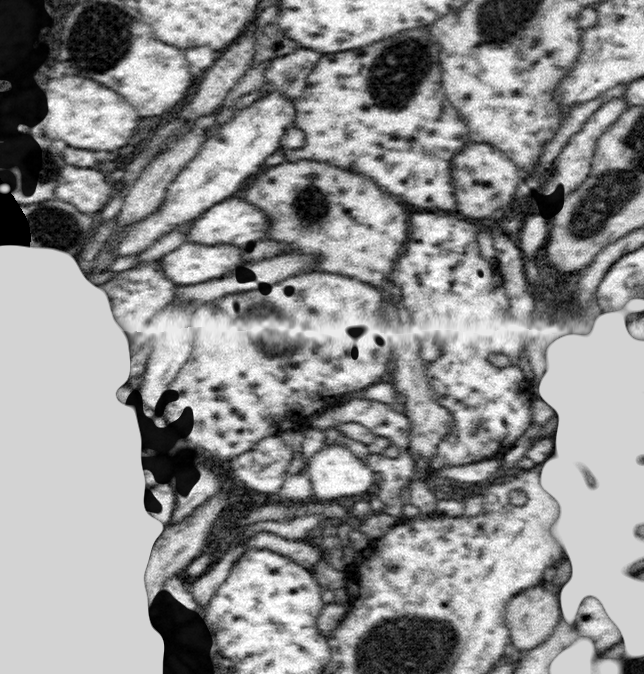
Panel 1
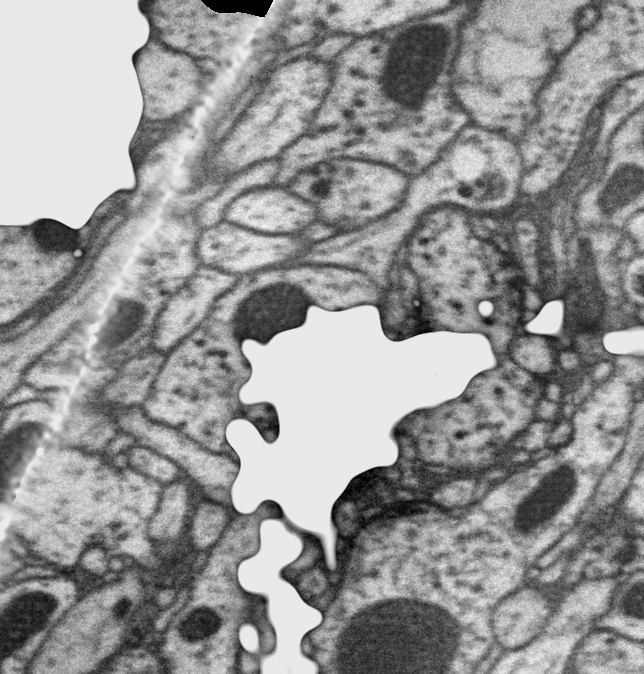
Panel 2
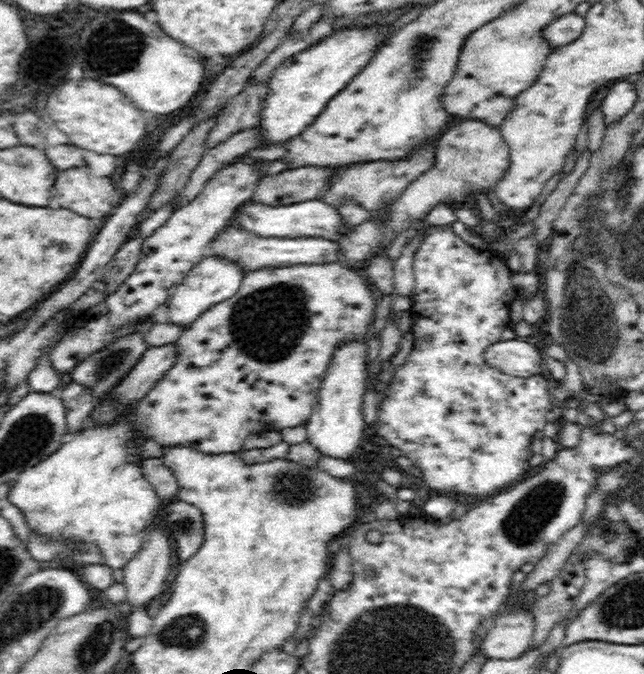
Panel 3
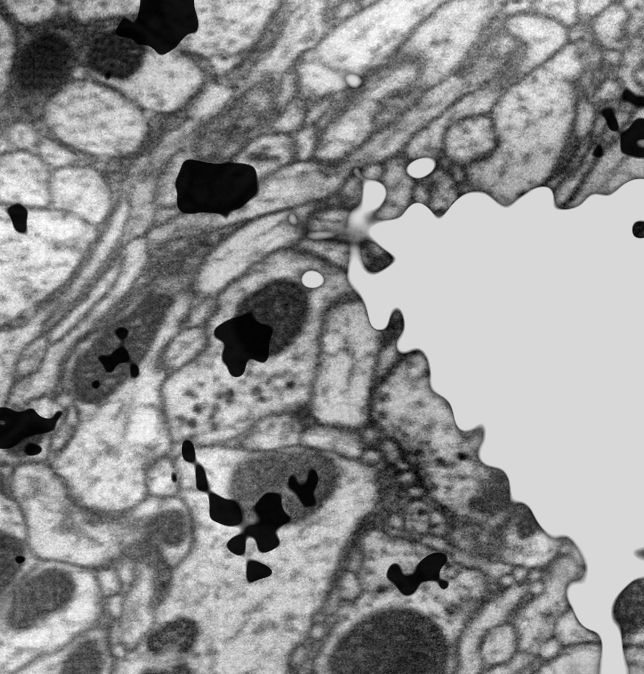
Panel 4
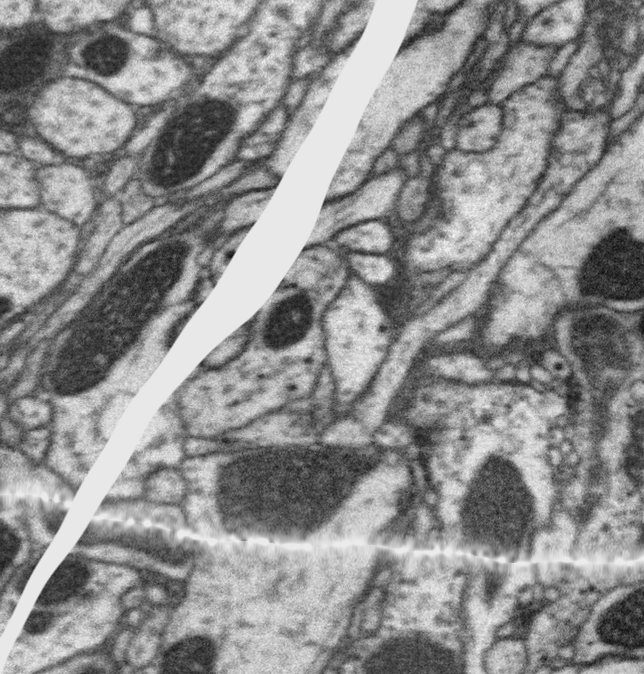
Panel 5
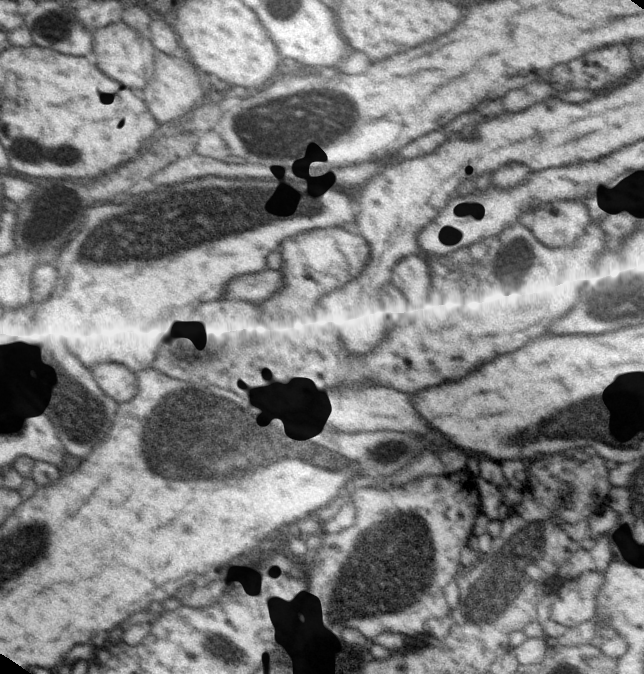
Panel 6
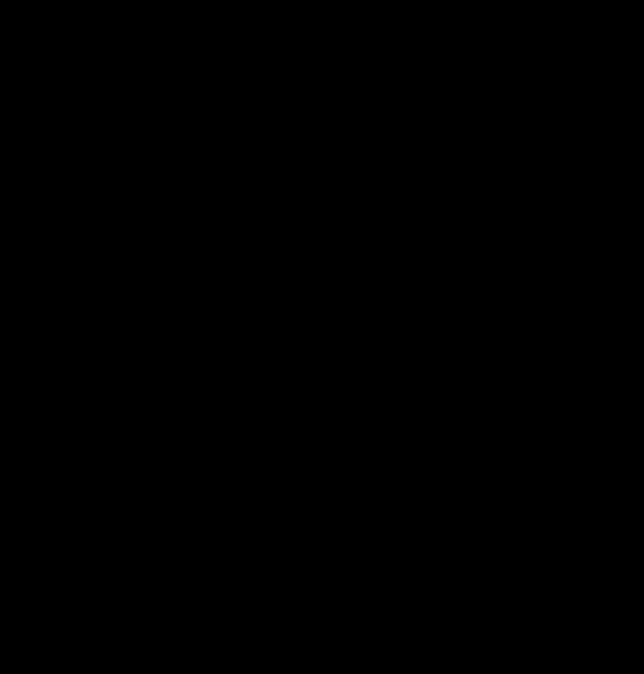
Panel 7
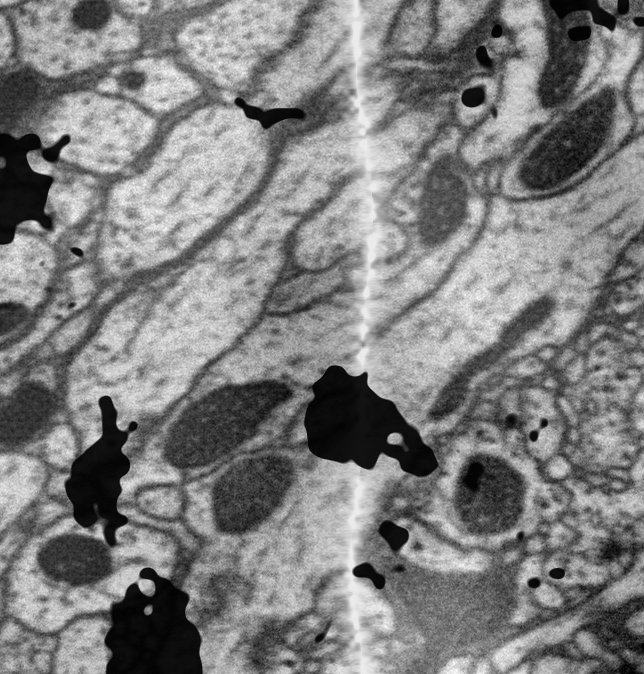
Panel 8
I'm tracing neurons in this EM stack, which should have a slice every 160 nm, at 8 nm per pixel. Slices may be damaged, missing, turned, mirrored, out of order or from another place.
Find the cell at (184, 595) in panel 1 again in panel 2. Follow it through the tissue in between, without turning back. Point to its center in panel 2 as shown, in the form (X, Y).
(74, 500)

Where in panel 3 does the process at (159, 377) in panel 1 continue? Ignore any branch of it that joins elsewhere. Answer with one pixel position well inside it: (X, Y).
(215, 280)

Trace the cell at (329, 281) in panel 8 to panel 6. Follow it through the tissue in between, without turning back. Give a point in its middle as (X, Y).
(257, 288)

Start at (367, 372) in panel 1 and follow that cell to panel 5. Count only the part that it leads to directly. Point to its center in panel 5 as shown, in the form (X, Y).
(286, 350)

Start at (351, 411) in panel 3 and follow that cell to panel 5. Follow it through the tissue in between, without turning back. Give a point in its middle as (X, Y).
(358, 333)

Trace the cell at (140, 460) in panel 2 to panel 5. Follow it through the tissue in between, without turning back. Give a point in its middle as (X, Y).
(168, 486)

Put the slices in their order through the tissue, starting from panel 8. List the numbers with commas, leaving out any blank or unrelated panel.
8, 6, 5, 4, 3, 2, 1

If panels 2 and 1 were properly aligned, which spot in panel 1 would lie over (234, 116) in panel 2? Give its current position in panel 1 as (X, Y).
(223, 121)

